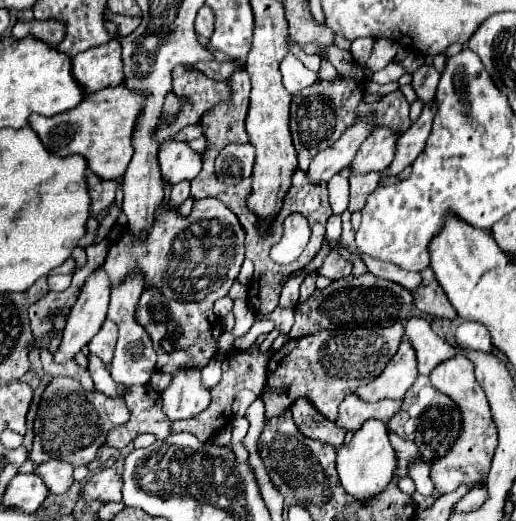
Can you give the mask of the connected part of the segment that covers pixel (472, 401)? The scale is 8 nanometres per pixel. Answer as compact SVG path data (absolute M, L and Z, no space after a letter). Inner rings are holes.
M456 354L454 358L442 362L430 374L430 382L440 392L448 394L456 402L460 416L462 416L462 430L460 430L460 436L454 442L452 450L448 450L448 454L444 454L444 456L436 458L436 462L432 462L430 478L434 482L434 488L444 496L444 494L458 490L460 486L482 486L488 476L498 438L496 438L496 426L490 416L490 406L488 406L486 394L484 394L482 386L476 382L474 366L472 366L472 362L468 362L468 358L464 354Z

